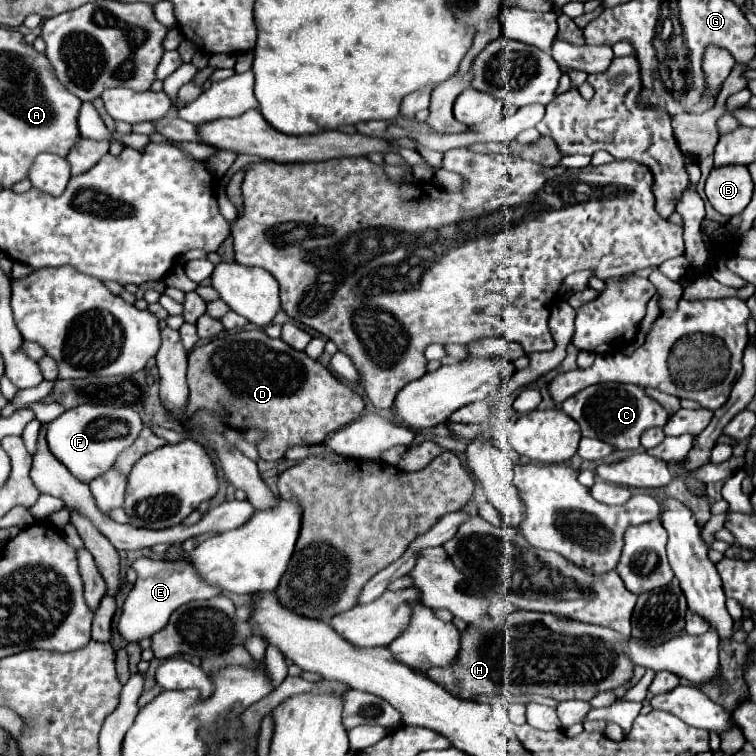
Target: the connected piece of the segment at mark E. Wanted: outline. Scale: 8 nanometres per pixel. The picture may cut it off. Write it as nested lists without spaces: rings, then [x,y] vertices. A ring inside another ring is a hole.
[[[138,558],[132,562],[132,570],[136,570],[138,580],[128,592],[122,608],[122,616],[118,620],[118,632],[126,642],[140,642],[144,638],[154,636],[158,630],[162,630],[168,624],[170,614],[180,608],[182,604],[190,600],[208,600],[220,594],[220,590],[204,584],[202,578],[198,578],[192,564],[186,560],[166,562],[166,560],[150,560],[150,558]]]

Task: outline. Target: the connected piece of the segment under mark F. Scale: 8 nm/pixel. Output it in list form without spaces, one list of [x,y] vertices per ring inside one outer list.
[[[82,404],[66,410],[48,426],[48,446],[80,482],[92,482],[100,474],[108,472],[116,456],[128,448],[142,430],[142,418],[136,410],[112,404]]]

